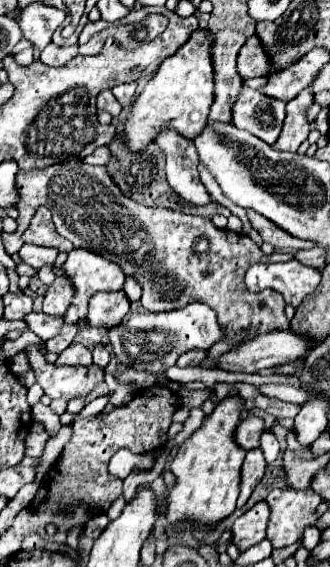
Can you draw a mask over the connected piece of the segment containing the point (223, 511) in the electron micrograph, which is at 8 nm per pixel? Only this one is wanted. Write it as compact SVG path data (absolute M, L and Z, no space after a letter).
M238 395L226 397L216 405L214 413L204 419L202 427L178 447L178 453L170 463L170 471L174 473L176 483L168 489L164 503L164 515L170 527L174 527L178 521L218 525L236 509L240 467L246 457L246 451L242 451L242 447L238 447L234 441L234 429L238 427L242 407L244 403Z

